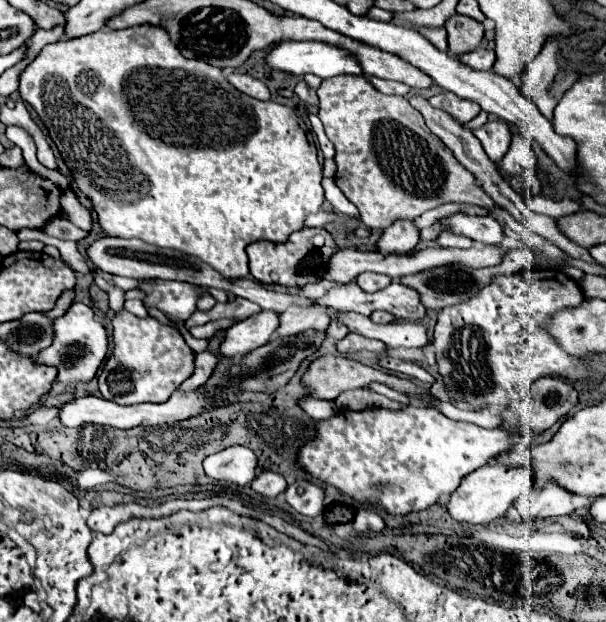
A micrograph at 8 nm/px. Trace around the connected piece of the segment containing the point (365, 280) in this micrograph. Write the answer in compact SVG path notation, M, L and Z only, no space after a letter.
M363 272L357 276L357 284L359 288L363 288L363 292L379 292L387 284L391 284L391 278L377 272Z

